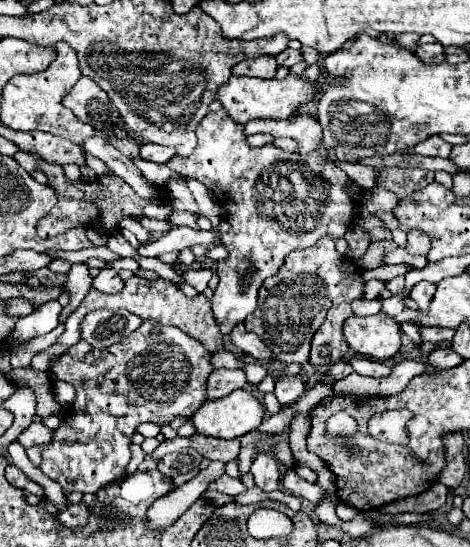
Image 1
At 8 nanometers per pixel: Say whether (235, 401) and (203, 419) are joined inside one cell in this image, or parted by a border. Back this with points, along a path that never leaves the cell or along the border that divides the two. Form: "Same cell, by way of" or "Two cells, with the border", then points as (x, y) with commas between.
Same cell, by way of (221, 414)

